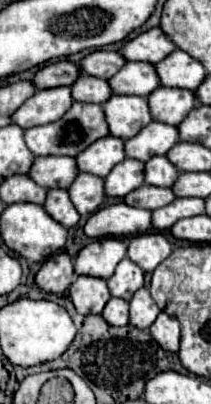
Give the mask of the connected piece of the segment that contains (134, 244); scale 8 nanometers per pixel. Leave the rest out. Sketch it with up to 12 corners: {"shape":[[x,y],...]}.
{"shape":[[159,232],[133,236],[127,256],[153,272],[173,246]]}

